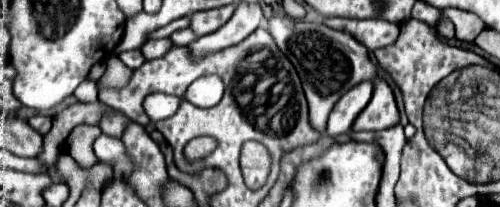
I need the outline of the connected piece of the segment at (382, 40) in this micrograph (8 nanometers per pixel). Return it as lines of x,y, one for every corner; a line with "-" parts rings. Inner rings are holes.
328,17
324,21
328,27
338,31
348,31
370,51
386,47
396,41
398,25
384,19
344,19
344,17

